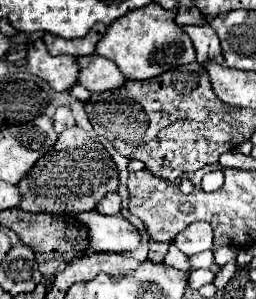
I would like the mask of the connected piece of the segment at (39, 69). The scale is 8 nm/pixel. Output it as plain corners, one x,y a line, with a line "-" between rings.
42,39
34,41
32,49
26,55
26,65
18,71
28,71
32,75
42,77
52,85
54,91
68,91
78,83
80,67
76,65
76,59
72,55
58,55
52,57
46,51
46,45

